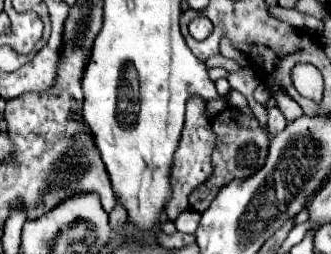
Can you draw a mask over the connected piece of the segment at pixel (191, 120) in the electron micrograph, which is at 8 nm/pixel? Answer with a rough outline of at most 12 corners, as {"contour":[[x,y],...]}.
{"contour":[[205,99],[187,101],[187,117],[171,169],[171,221],[211,177],[215,133]]}

